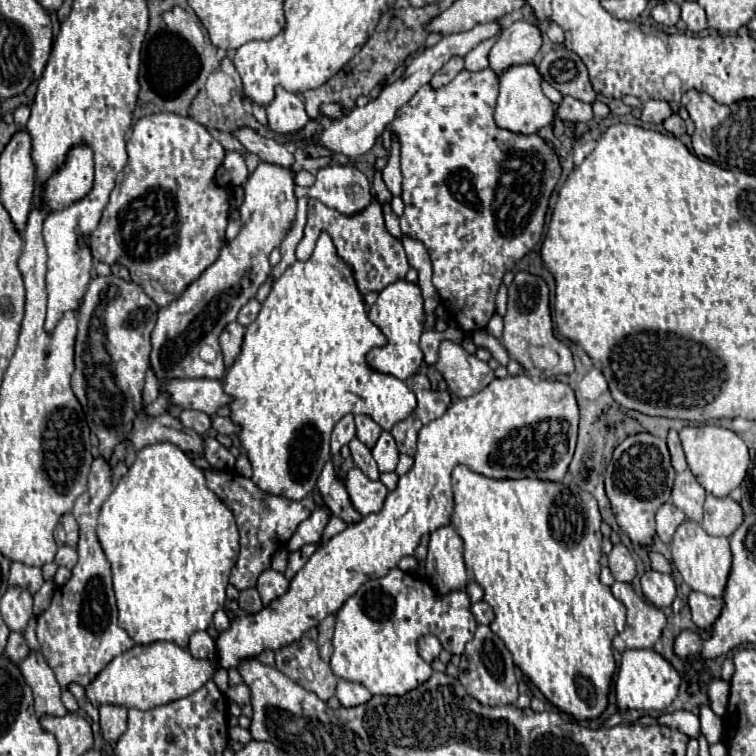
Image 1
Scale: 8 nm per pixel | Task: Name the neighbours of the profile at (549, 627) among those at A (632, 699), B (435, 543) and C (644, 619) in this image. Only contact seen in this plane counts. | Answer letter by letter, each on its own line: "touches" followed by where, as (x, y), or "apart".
A: touches (614, 674)
B: touches (463, 547)
C: touches (626, 615)

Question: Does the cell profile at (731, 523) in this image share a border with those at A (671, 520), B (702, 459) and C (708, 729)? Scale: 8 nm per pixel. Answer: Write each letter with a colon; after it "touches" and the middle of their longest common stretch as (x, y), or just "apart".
A: apart
B: touches (717, 496)
C: apart

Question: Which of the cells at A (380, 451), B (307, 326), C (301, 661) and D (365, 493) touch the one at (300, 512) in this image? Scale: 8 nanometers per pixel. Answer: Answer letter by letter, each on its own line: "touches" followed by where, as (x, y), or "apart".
A: apart
B: touches (276, 494)
C: apart
D: apart

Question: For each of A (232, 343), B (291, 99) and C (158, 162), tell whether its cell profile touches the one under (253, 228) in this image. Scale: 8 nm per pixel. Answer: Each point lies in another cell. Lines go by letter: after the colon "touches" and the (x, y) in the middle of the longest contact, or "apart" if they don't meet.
A: touches (219, 343)
B: apart
C: touches (195, 278)

